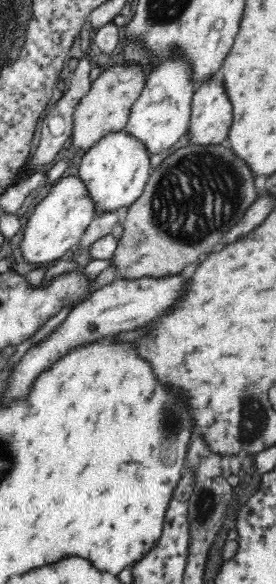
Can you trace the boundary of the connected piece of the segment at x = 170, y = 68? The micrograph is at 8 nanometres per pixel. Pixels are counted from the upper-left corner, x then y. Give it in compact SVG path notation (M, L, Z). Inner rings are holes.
M182 59L164 61L151 70L140 96L133 104L125 130L128 135L136 137L148 155L158 154L175 144L188 131L190 108L196 87L190 81L190 67Z

